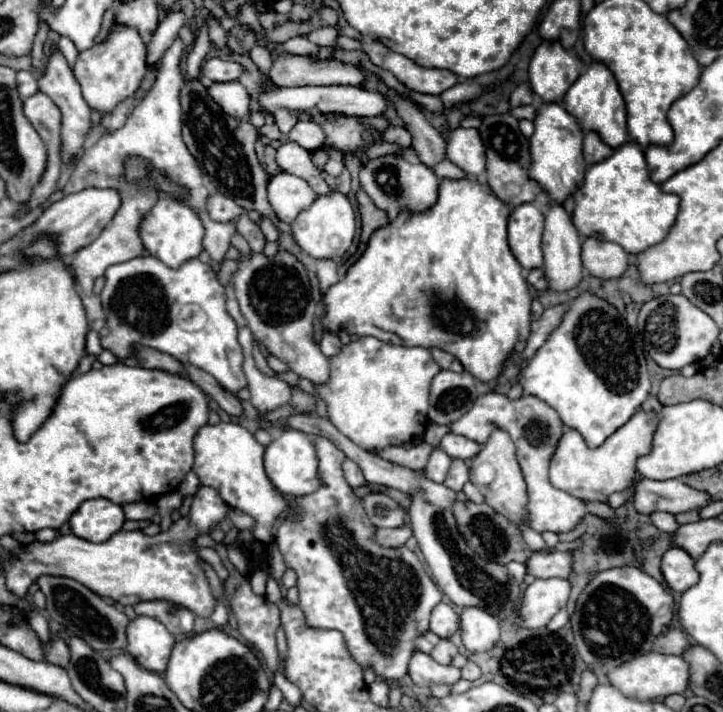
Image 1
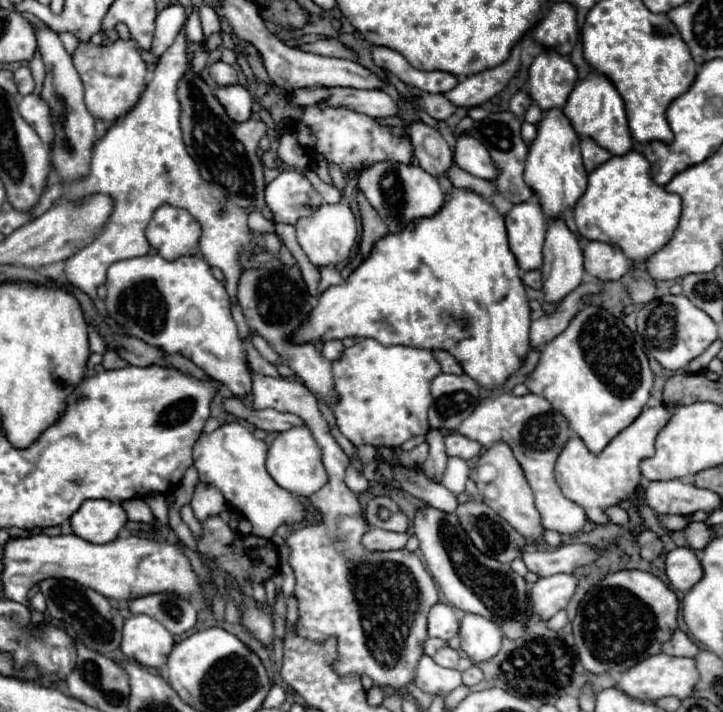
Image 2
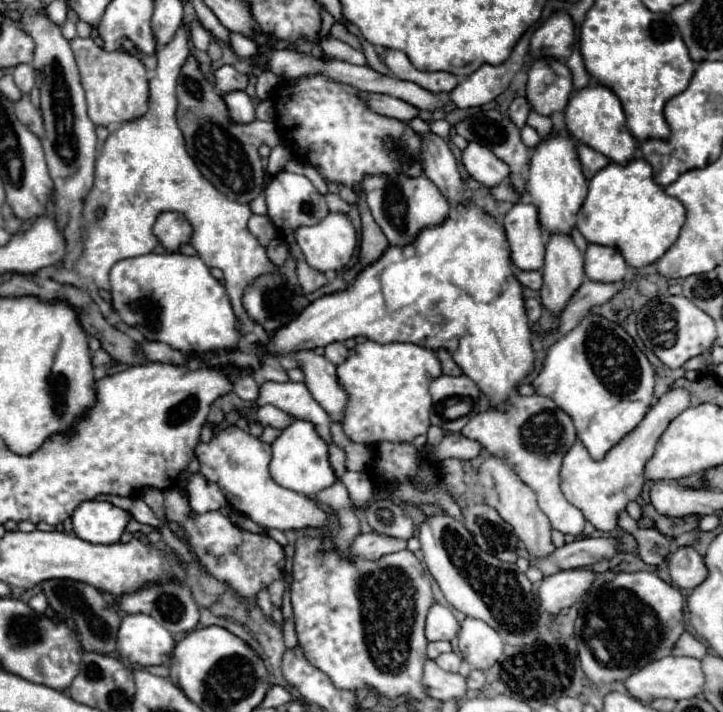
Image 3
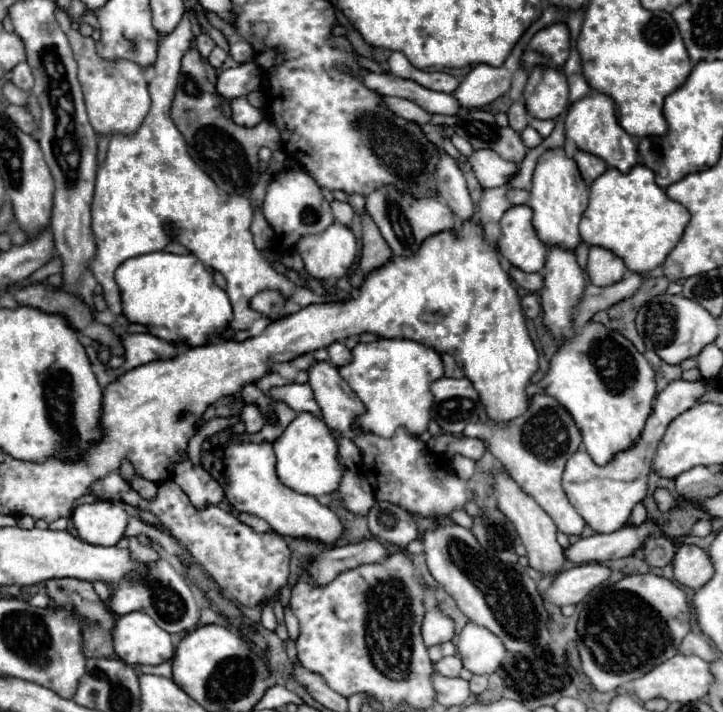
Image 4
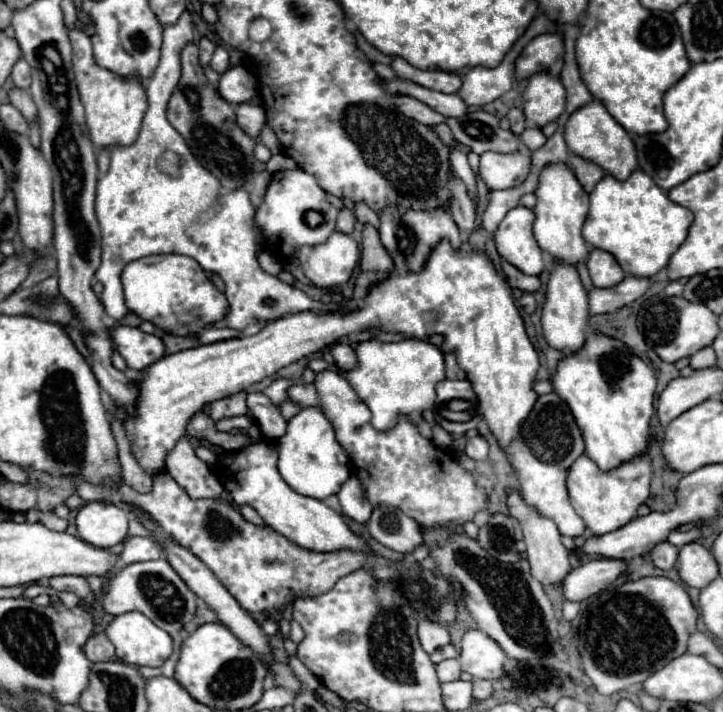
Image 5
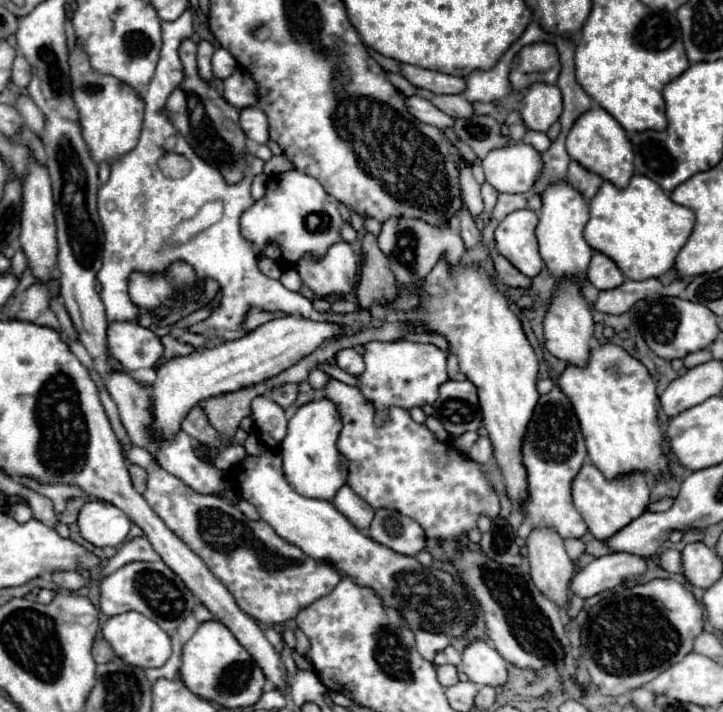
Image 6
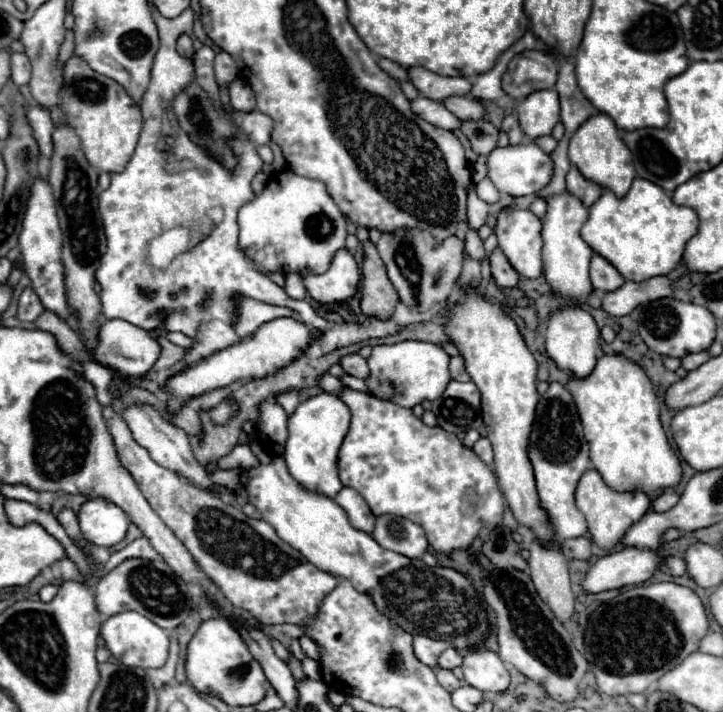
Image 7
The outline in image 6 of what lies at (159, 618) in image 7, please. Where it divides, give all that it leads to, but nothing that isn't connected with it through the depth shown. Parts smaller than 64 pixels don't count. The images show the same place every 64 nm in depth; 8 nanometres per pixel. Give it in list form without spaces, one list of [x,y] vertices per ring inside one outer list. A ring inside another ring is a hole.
[[[128,562],[114,574],[106,576],[100,584],[100,610],[106,616],[116,616],[128,610],[136,610],[154,620],[162,630],[170,632],[184,622],[188,614],[188,588],[182,580],[162,562]]]

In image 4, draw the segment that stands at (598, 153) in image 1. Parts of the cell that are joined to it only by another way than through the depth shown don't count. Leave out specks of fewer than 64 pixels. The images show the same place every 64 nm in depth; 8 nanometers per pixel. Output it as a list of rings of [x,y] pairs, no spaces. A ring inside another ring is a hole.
[[[568,148],[568,154],[570,154],[570,158],[576,160],[578,170],[582,174],[586,186],[590,186],[590,182],[594,182],[594,178],[598,178],[598,174],[602,174],[602,170],[606,170],[606,164],[600,158],[586,154],[586,152],[580,152],[578,148],[572,148],[572,150]]]

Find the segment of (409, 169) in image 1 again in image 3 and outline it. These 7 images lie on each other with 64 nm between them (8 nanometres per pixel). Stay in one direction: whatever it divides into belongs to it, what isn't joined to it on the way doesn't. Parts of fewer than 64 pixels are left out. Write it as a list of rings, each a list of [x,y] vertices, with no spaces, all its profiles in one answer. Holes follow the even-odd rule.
[[[396,174],[386,178],[366,178],[362,190],[376,224],[382,228],[392,246],[408,246],[424,228],[440,226],[452,212],[446,198],[426,176],[408,178]]]

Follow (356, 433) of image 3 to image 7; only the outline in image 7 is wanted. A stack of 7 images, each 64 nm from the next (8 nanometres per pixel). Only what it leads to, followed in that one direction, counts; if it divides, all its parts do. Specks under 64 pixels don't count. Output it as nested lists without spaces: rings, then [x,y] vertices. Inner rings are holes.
[[[406,340],[392,346],[374,346],[368,360],[370,376],[366,382],[372,396],[390,400],[404,408],[414,408],[422,400],[436,400],[442,396],[442,390],[446,390],[448,382],[452,380],[448,362],[450,356],[444,352],[444,348],[432,342]]]

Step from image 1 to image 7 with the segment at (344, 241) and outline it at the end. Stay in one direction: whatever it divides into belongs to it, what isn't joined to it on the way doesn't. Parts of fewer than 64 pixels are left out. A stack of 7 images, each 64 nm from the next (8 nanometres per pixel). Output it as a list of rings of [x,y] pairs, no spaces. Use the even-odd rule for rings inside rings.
[[[348,250],[336,252],[328,272],[304,274],[304,286],[318,304],[350,302],[358,290],[358,282],[360,282],[360,272],[354,256],[350,256]]]

